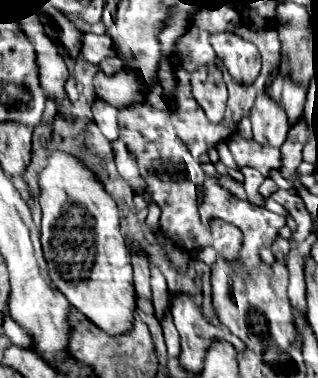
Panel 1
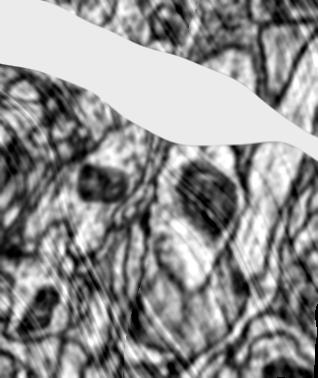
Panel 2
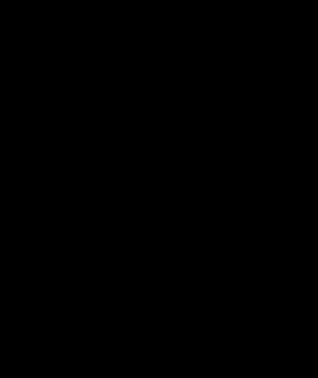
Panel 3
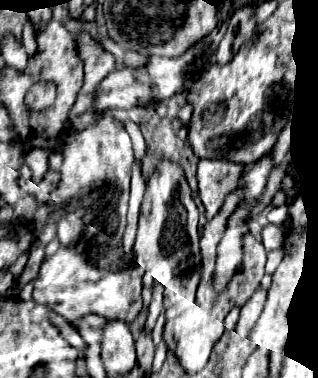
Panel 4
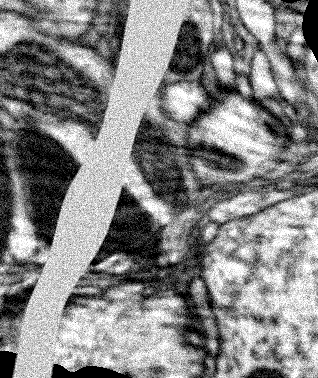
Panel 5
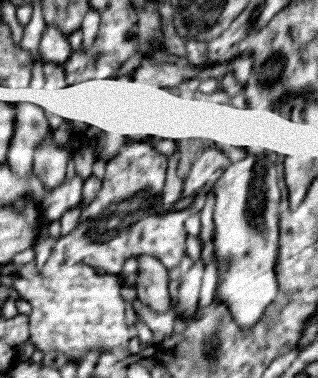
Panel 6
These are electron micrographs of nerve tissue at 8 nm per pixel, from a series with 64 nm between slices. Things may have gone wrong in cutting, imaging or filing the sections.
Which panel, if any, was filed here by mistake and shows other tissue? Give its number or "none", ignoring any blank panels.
5

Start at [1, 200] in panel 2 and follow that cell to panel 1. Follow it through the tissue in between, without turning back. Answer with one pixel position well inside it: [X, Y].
[270, 205]

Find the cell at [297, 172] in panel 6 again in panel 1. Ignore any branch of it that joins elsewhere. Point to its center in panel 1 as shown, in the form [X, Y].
[9, 143]

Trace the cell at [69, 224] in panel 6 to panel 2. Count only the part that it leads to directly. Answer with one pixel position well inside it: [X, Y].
[66, 150]

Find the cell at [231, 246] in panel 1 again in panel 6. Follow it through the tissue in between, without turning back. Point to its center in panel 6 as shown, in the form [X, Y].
[78, 308]

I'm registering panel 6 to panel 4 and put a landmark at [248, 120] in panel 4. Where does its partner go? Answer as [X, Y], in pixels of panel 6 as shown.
[309, 80]

